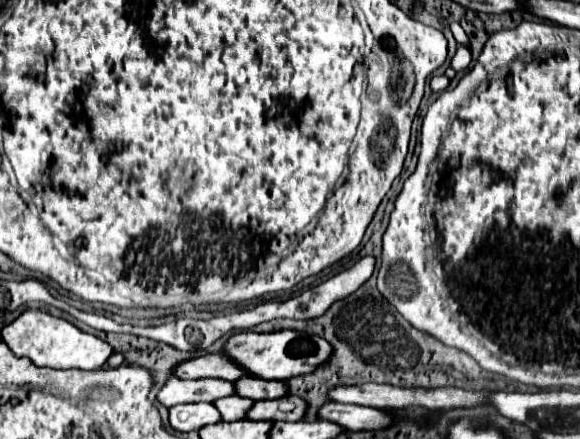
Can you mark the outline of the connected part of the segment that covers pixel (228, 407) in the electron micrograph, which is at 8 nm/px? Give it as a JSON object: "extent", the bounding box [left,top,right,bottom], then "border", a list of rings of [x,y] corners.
{"extent":[214,395,254,421],"border":[[[238,395],[234,397],[220,397],[218,401],[214,401],[214,407],[220,409],[220,415],[222,415],[222,421],[238,421],[238,419],[244,419],[246,411],[250,409],[254,401],[250,399],[242,399]]]}

